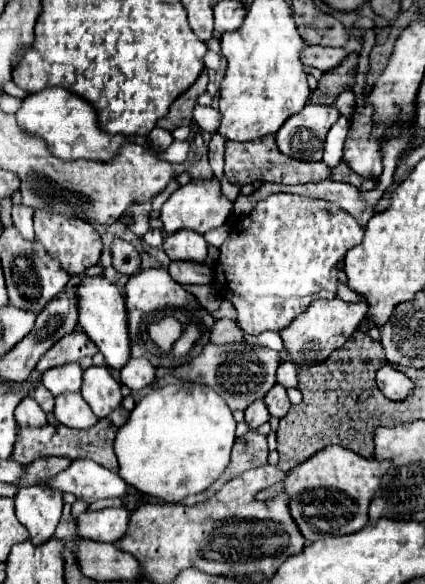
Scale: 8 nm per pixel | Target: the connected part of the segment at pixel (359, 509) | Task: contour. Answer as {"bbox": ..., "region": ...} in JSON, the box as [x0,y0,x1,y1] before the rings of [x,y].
{"bbox":[256,446,390,542],"region":[[[328,446],[324,448],[322,452],[314,454],[310,460],[302,462],[298,468],[290,470],[290,474],[282,480],[282,484],[276,484],[272,486],[270,490],[262,490],[256,498],[258,500],[266,500],[270,496],[276,494],[276,490],[284,490],[288,492],[290,496],[290,512],[302,532],[302,536],[308,540],[308,542],[316,542],[320,540],[322,536],[340,536],[340,534],[350,534],[350,532],[356,532],[360,528],[364,528],[368,522],[370,522],[370,516],[368,516],[368,508],[370,508],[370,502],[374,500],[374,496],[378,494],[380,490],[380,480],[382,476],[386,474],[386,470],[390,468],[390,460],[374,460],[374,458],[362,458],[342,446]]]}

